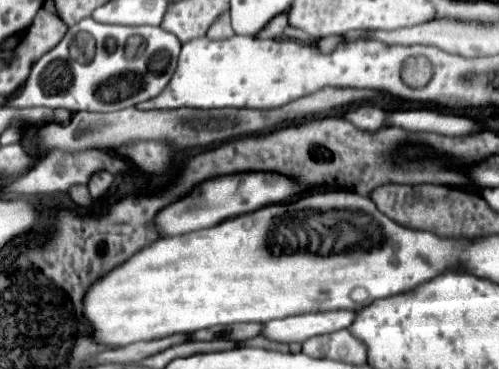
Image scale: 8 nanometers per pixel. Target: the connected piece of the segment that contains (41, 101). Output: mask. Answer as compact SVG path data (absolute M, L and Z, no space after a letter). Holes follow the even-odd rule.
M87 17L67 31L57 47L45 53L31 69L29 83L23 91L23 107L63 107L67 111L119 111L133 107L159 95L169 83L177 67L181 43L161 27L123 27L103 25ZM77 33L89 33L95 39L95 55L91 61L71 59L71 41ZM129 39L143 39L143 51L129 53Z

